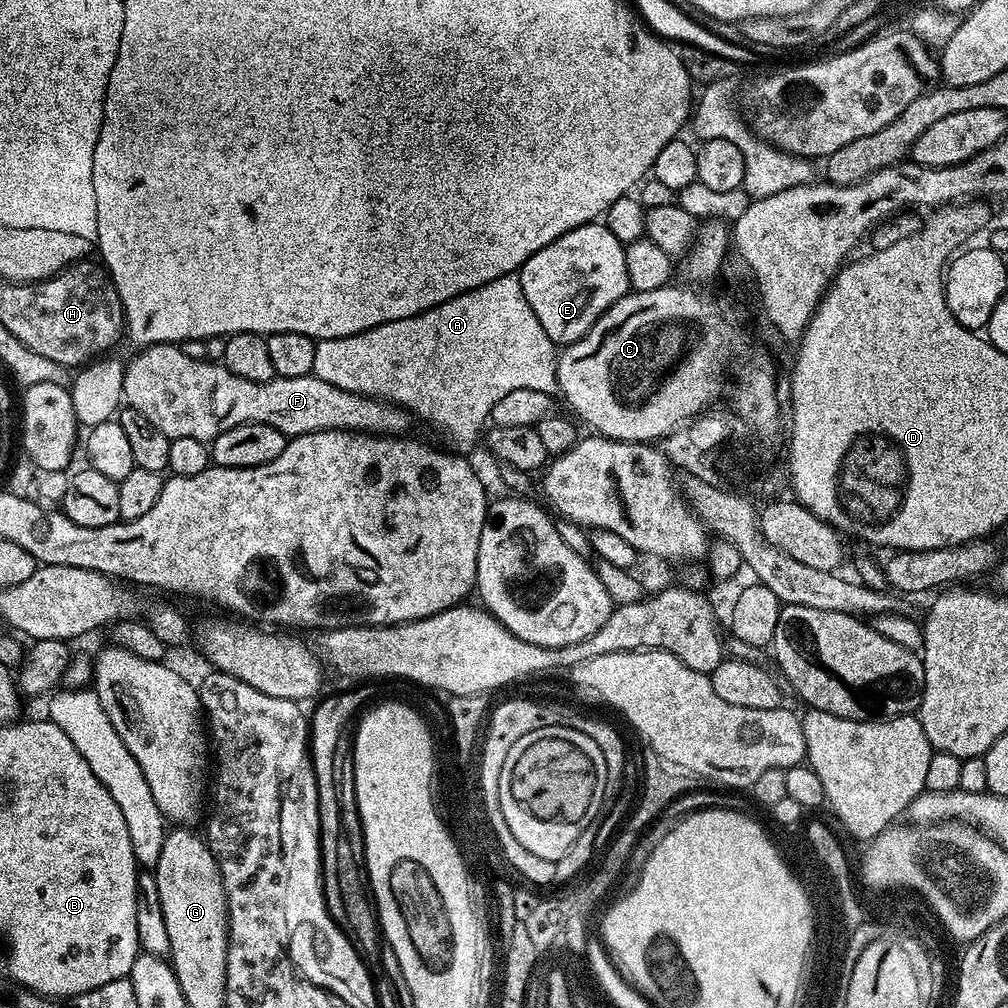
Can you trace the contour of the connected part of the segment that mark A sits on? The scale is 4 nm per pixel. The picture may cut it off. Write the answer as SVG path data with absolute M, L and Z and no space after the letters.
M513 274L494 278L494 282L458 294L450 298L450 302L442 302L422 314L398 318L398 322L386 322L346 338L317 340L312 375L322 378L322 382L330 382L330 386L338 386L338 390L350 390L372 400L395 404L415 419L417 416L433 424L461 448L457 448L461 453L468 454L476 444L480 427L482 432L494 406L498 406L498 401L506 398L510 390L557 391L557 355L558 346L550 334L542 330L538 314L530 310L530 302L526 302L526 294L522 294L519 275Z

